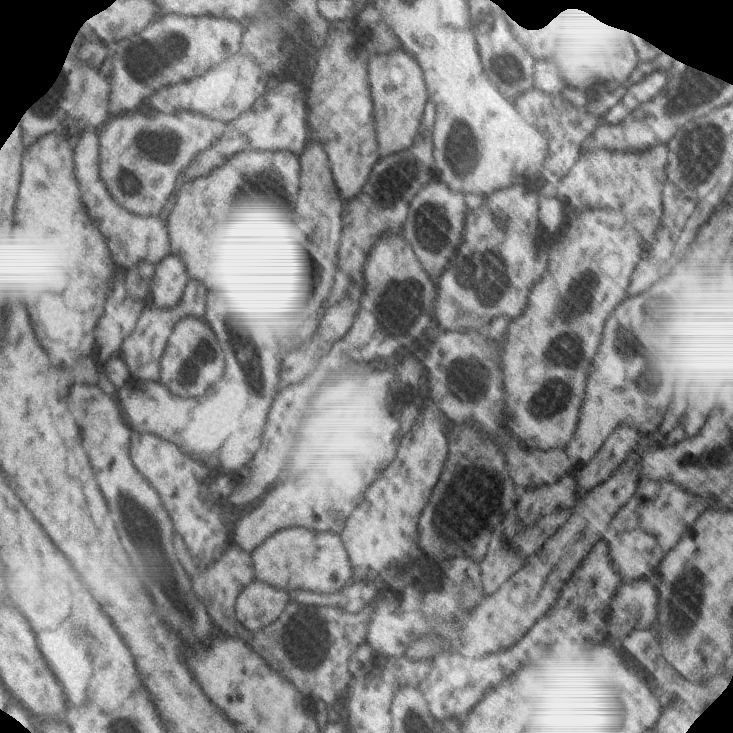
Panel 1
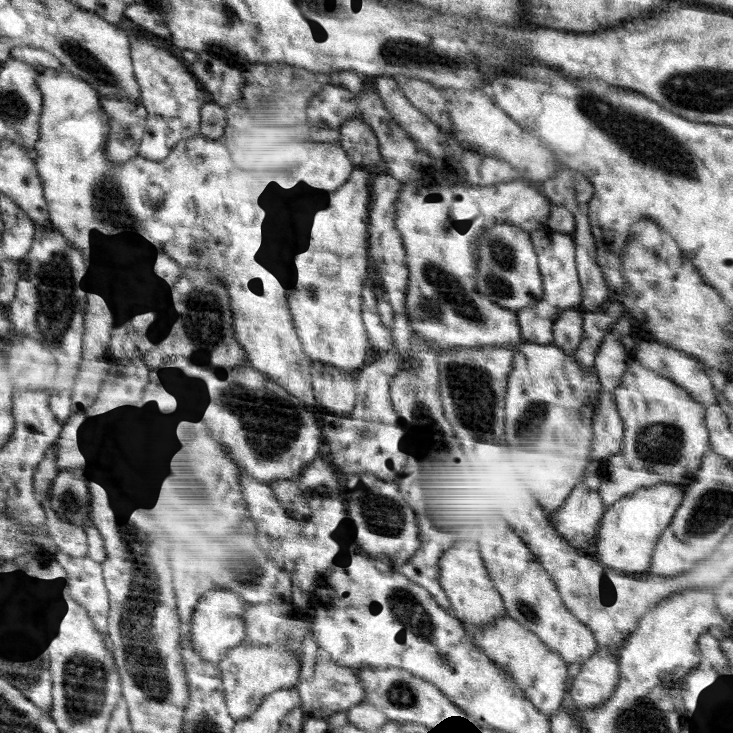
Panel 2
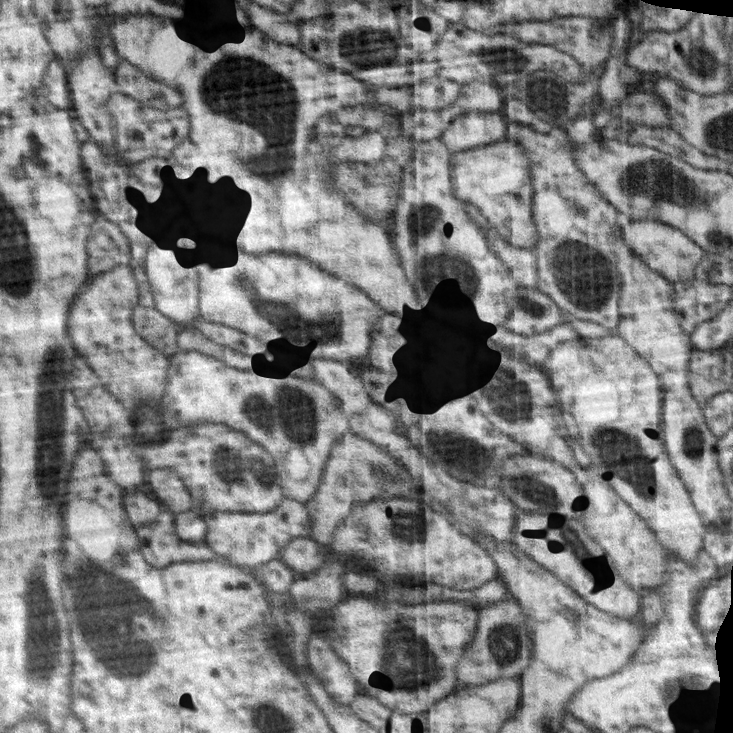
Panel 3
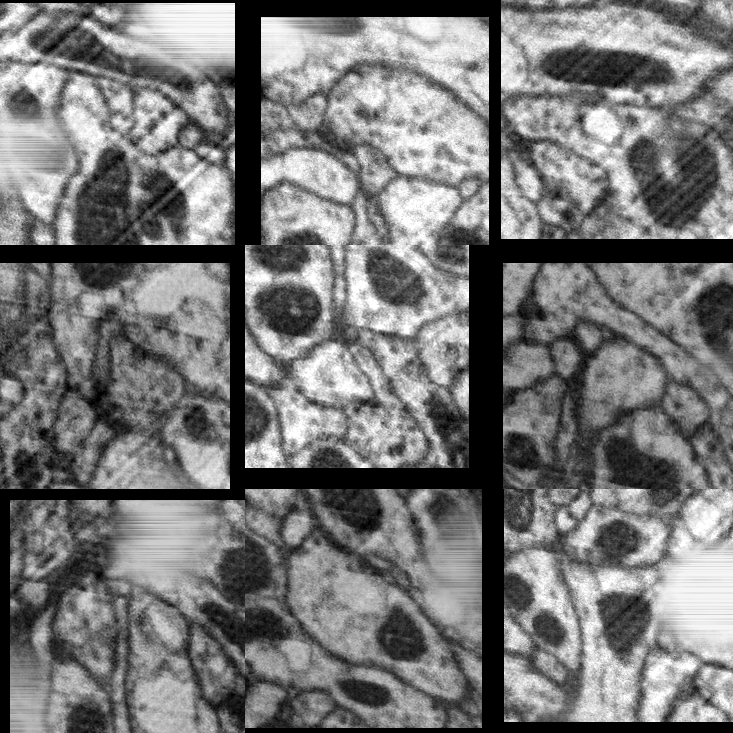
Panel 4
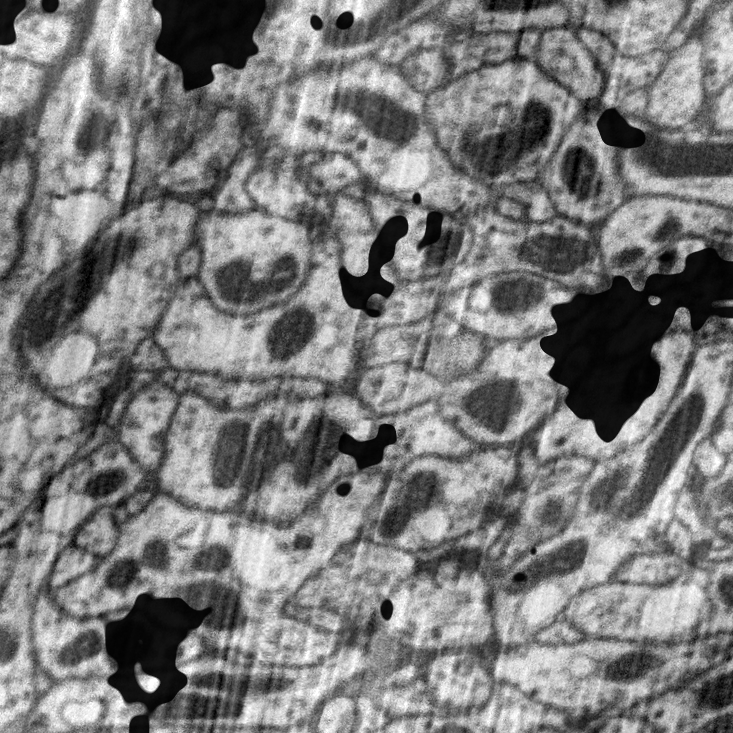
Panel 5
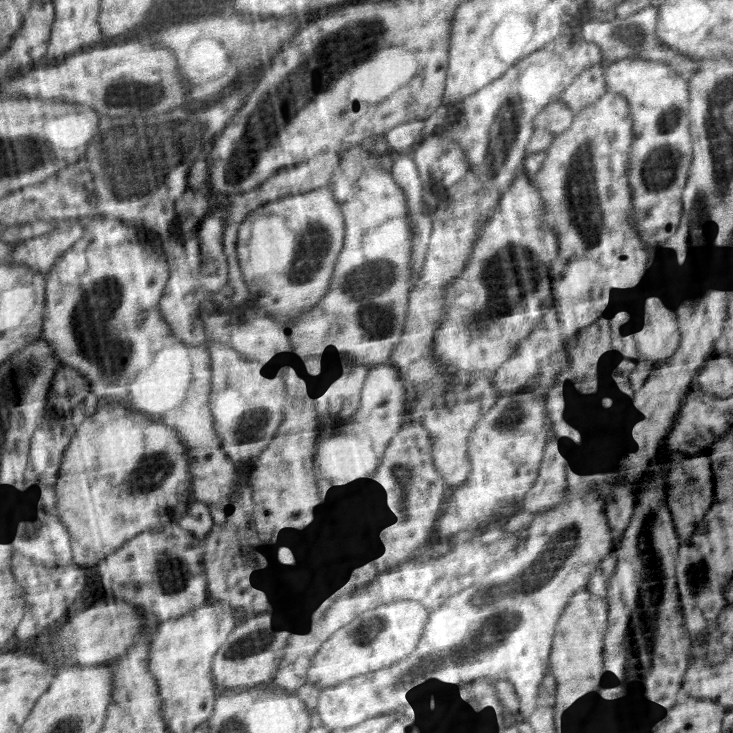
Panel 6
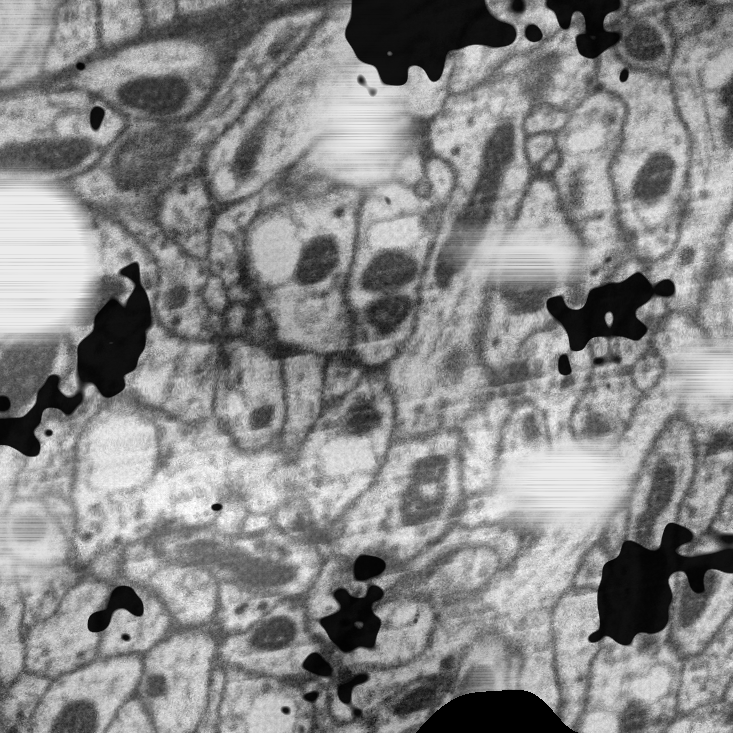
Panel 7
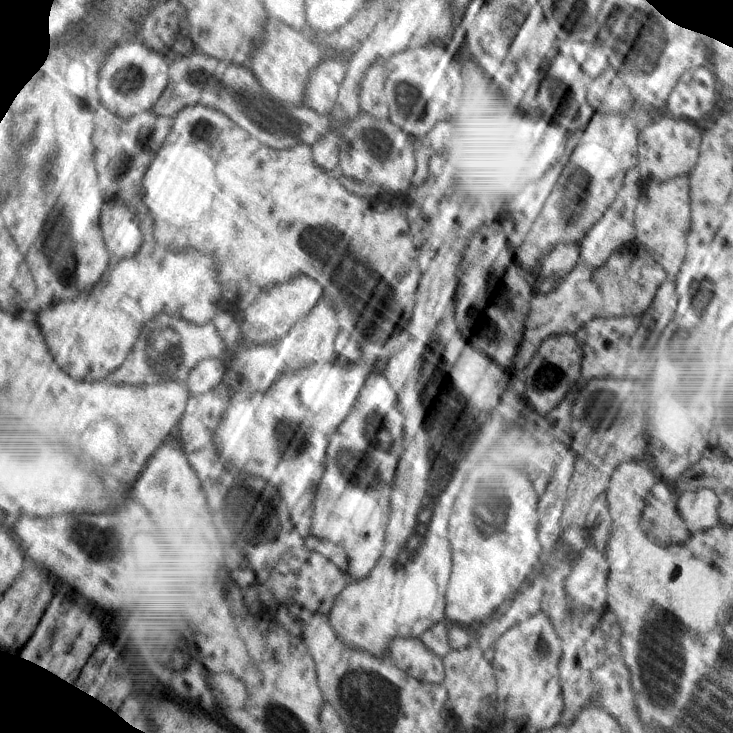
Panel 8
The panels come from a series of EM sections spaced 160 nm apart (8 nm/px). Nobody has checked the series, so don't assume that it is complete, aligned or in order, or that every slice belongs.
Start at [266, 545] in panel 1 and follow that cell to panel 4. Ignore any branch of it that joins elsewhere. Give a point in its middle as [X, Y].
[315, 171]

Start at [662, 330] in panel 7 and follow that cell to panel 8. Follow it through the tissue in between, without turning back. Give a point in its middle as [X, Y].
[659, 521]

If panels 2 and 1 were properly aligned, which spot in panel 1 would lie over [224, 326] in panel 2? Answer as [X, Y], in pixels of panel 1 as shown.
[463, 479]

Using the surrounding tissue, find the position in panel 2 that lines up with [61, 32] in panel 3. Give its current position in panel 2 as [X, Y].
[83, 14]

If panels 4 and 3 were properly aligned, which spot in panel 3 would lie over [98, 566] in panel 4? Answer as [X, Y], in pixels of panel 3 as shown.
[594, 120]

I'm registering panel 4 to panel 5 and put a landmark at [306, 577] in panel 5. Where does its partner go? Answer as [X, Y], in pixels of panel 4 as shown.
[136, 348]

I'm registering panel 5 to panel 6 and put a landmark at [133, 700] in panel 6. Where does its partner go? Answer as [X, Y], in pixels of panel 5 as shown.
[723, 172]

